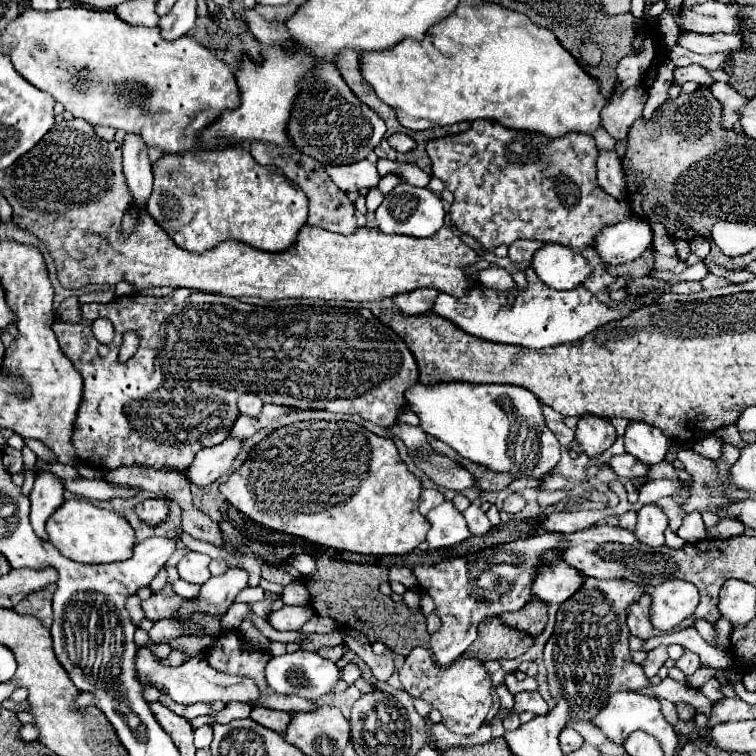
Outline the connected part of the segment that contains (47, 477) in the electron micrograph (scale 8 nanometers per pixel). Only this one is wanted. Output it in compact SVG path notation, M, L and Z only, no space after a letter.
M37 469L35 487L33 487L29 499L31 499L31 525L41 539L47 539L45 521L65 501L63 499L63 481L51 471Z

